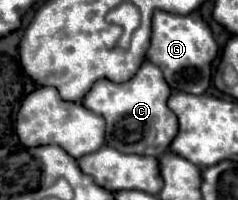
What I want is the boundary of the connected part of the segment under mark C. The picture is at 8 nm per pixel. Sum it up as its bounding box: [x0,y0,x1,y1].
[83,60,177,156]

